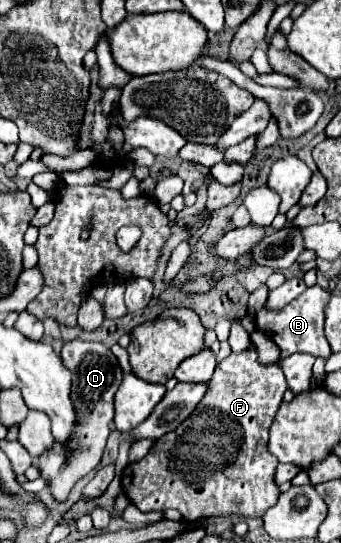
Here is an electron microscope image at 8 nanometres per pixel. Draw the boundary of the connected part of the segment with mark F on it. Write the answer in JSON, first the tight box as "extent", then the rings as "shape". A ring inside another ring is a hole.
{"extent":[121,348,287,522],"shape":[[[255,348],[239,356],[231,354],[229,358],[217,364],[213,378],[209,380],[207,394],[197,404],[195,412],[187,420],[183,420],[171,434],[163,434],[159,440],[153,440],[153,448],[143,460],[127,464],[121,476],[125,496],[141,512],[159,512],[165,508],[175,508],[189,522],[235,514],[247,520],[263,518],[263,514],[277,502],[281,494],[275,482],[275,470],[279,460],[275,460],[275,456],[271,456],[271,452],[267,450],[267,440],[273,416],[283,400],[285,390],[287,384],[281,368],[277,364],[261,366],[257,362]]]}

